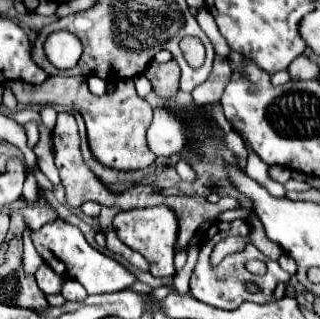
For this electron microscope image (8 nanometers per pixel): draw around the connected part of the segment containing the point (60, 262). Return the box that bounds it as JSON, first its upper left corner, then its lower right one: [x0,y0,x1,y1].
[33,221,137,295]

